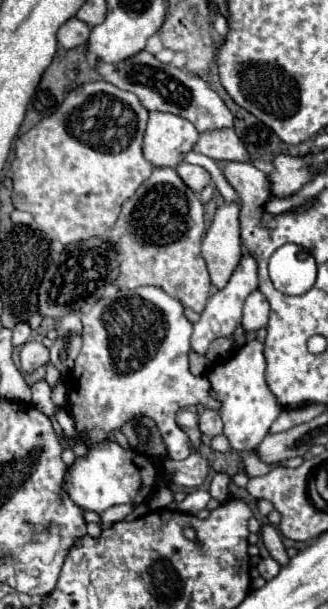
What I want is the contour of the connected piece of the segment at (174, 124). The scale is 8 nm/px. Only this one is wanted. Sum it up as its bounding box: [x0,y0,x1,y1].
[143,112,199,168]

